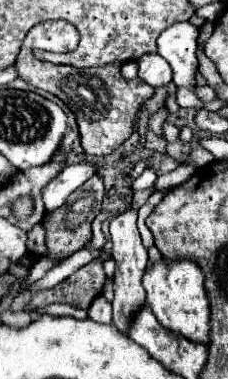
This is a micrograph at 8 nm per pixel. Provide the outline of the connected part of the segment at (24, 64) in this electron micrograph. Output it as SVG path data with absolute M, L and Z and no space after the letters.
M22 47L18 55L18 77L32 83L38 89L44 89L58 99L62 99L70 111L76 115L76 123L80 129L80 145L84 153L104 157L110 155L116 147L120 147L134 131L134 117L140 105L154 95L154 87L142 83L140 79L124 79L120 73L120 63L110 63L102 67L76 69L70 65L52 65L38 61L32 55L32 49Z

